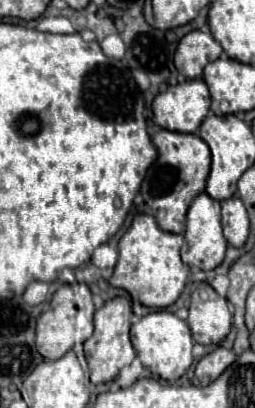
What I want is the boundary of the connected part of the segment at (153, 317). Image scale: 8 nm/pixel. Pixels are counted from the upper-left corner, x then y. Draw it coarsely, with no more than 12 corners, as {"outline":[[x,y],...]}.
{"outline":[[170,311],[132,325],[146,369],[170,383],[194,361],[192,333]]}

